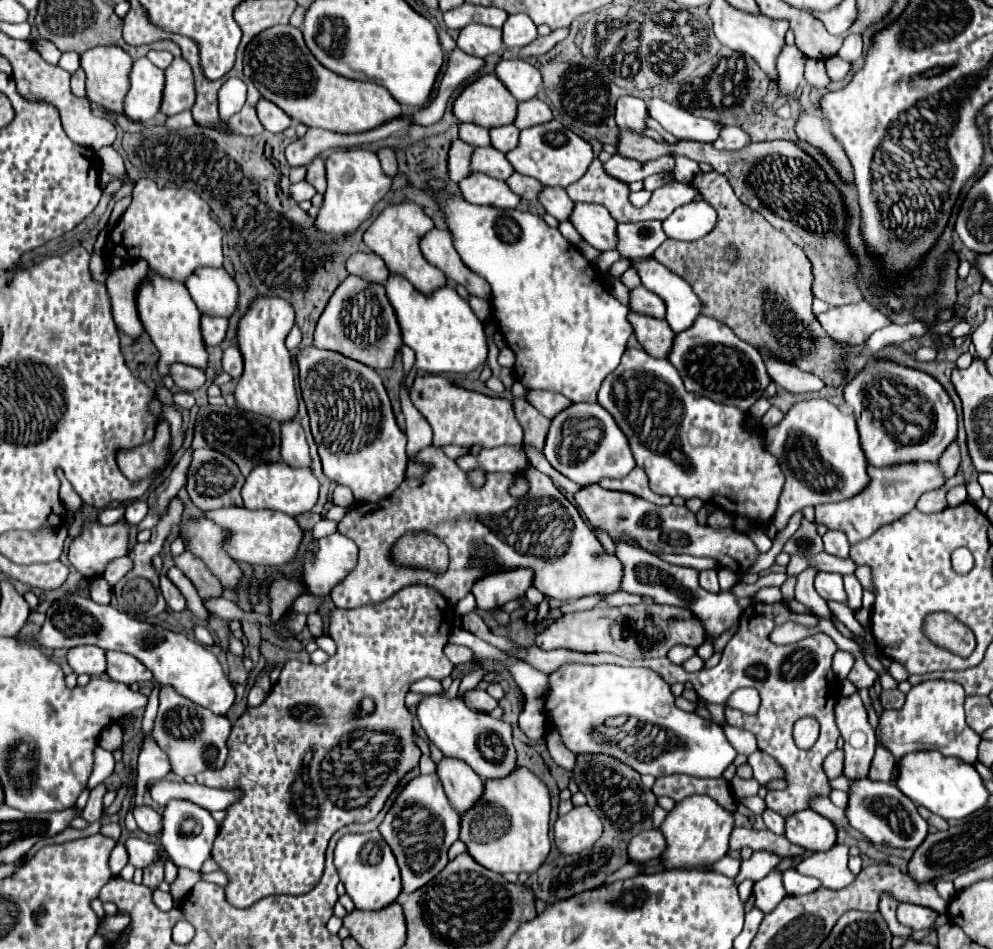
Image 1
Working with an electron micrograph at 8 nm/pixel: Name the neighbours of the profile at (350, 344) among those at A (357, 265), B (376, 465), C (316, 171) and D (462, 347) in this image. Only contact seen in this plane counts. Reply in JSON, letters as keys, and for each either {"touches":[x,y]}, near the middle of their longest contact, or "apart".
{"A":{"touches":[366,280]},"B":{"touches":[344,356]},"C":"apart","D":{"touches":[394,313]}}

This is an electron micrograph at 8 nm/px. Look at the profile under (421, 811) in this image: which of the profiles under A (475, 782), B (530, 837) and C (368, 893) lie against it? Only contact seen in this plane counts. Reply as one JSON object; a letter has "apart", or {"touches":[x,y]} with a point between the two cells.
{"A":{"touches":[446,794]},"B":{"touches":[459,826]},"C":{"touches":[393,856]}}

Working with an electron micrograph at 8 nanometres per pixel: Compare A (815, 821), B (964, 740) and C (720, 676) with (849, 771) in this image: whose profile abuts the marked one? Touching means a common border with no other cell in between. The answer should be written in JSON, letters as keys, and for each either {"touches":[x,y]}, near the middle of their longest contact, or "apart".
{"A":"apart","B":{"touches":[875,736]},"C":{"touches":[834,717]}}

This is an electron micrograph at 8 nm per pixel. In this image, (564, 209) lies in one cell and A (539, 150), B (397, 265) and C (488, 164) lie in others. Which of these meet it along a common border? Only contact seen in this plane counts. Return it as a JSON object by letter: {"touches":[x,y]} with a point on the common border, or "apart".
{"A":{"touches":[554,186]},"B":"apart","C":"apart"}

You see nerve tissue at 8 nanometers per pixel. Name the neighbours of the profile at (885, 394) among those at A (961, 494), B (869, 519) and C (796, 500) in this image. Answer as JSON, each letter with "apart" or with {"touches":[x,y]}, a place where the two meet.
{"A":"apart","B":{"touches":[902,462]},"C":{"touches":[859,440]}}

